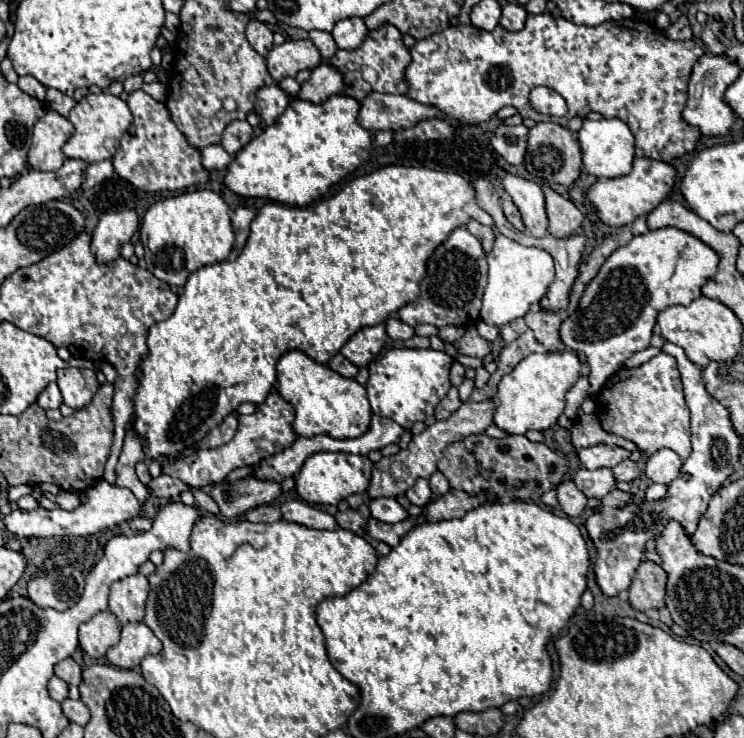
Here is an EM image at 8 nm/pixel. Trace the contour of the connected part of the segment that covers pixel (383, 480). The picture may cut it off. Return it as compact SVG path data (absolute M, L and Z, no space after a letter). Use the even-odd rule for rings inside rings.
M493 400L463 402L461 408L457 412L453 412L449 418L437 420L425 432L413 436L411 442L409 442L409 448L401 450L395 456L381 458L373 468L373 480L371 480L371 486L367 490L369 498L371 500L383 498L383 496L385 498L397 498L397 496L405 494L407 488L411 488L417 478L429 478L437 470L437 462L439 462L441 454L445 452L445 448L449 444L465 438L465 436L483 434L493 424L493 412L495 412L495 402Z

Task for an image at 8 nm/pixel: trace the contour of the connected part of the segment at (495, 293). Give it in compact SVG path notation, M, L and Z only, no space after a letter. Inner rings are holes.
M497 234L493 250L487 254L489 262L489 280L483 294L481 320L493 326L503 326L527 314L529 306L539 302L549 284L553 282L553 258L541 248L527 248L503 234Z

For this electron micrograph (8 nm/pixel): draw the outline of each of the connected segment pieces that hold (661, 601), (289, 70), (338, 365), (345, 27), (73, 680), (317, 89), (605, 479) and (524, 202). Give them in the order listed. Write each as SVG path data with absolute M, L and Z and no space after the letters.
M641 562L633 584L629 588L629 602L631 608L637 612L645 612L649 608L665 606L665 570L655 562Z
M289 40L289 42L283 42L281 46L275 46L269 52L269 56L267 56L267 68L269 68L269 74L273 76L275 82L279 82L285 76L295 76L299 70L307 70L307 68L313 70L319 62L321 62L321 54L319 54L317 46L311 40Z
M335 354L329 362L329 368L339 372L341 376L347 376L347 378L355 378L357 376L357 366L353 366L343 354Z
M345 18L345 20L339 20L333 28L333 38L337 42L339 48L343 50L355 50L363 44L365 36L367 36L367 26L361 18Z
M67 658L67 660L63 660L63 662L59 662L57 666L55 666L55 674L61 678L61 680L65 680L67 684L79 684L81 682L81 668L79 668L79 664L73 660L73 658Z
M323 62L311 72L311 78L307 82L303 82L297 98L309 100L313 104L321 104L329 96L335 96L335 94L341 94L341 92L343 92L341 72L333 64Z
M581 468L575 474L573 482L577 484L577 488L587 498L603 498L617 484L617 480L613 478L613 470L611 468L597 468L597 470L585 470L585 468Z
M507 174L503 178L503 188L519 208L527 234L545 236L547 234L547 214L545 214L545 198L541 186L531 180L519 178L515 174Z

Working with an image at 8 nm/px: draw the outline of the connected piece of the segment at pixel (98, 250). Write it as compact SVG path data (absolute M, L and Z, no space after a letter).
M133 210L103 214L91 234L91 250L97 262L111 262L119 258L123 242L129 242L137 228L139 220Z

